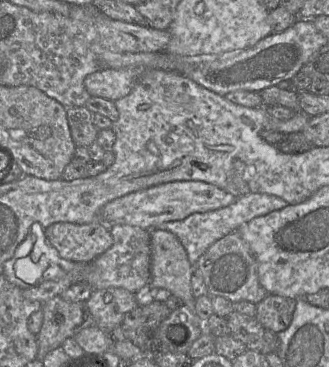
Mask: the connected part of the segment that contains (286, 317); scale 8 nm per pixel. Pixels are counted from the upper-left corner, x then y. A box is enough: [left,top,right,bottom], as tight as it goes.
[256,294,296,333]

